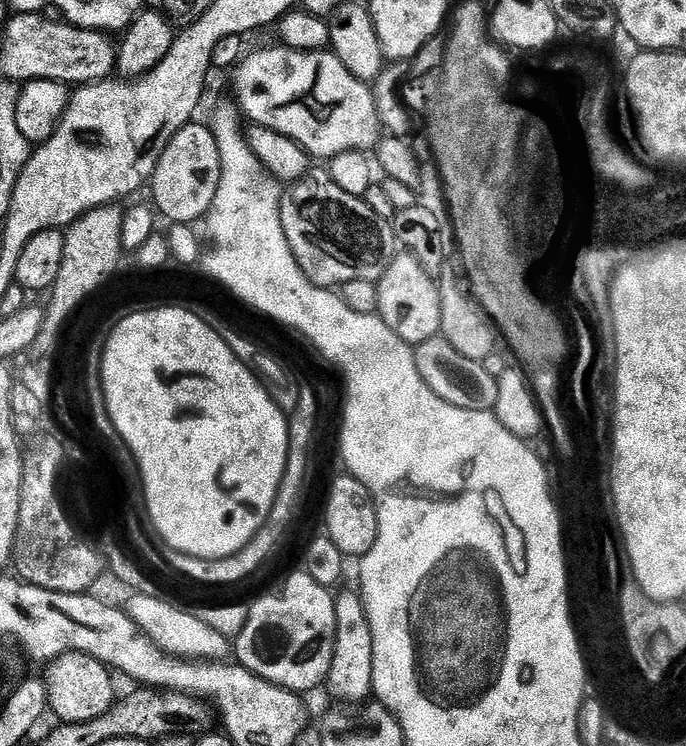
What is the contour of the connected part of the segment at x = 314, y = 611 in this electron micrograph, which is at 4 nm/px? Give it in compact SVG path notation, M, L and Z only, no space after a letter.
M304 573L288 577L286 590L277 597L261 595L261 600L251 601L249 620L240 636L234 640L234 656L243 667L249 668L256 676L277 684L280 688L289 688L297 694L305 694L328 679L328 671L334 658L336 645L336 601L327 587L320 585L314 578Z

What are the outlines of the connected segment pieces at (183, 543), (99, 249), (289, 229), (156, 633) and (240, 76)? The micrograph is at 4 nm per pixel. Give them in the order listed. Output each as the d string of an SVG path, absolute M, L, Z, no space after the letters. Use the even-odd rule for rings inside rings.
M156 312L146 316L135 316L120 328L113 337L112 348L109 349L107 361L108 399L111 400L112 415L124 432L132 447L136 448L137 456L144 465L144 473L148 480L148 495L151 500L152 514L159 525L159 539L164 541L169 549L181 552L194 559L226 559L243 551L259 534L260 528L267 522L276 496L280 492L284 471L287 470L287 426L289 417L285 409L263 388L265 385L258 379L257 373L243 360L233 360L228 350L192 316L184 312Z
M103 206L89 210L92 216L84 221L75 220L68 225L64 232L64 253L62 254L62 270L58 270L56 283L52 285L50 294L54 301L46 306L44 324L47 331L44 335L50 339L57 330L57 325L65 317L69 309L76 301L84 296L85 292L91 292L92 288L103 280L107 275L107 267L110 260L116 257L119 247L120 213L123 211L120 206Z
M313 167L307 175L296 183L289 183L280 197L280 217L282 230L286 234L286 242L298 262L298 266L319 288L335 289L341 284L352 282L354 278L366 278L379 281L388 269L389 261L380 260L380 255L388 248L390 242L389 229L367 202L354 194L346 194L338 182L332 180L323 167Z
M132 594L127 597L126 611L132 621L140 627L141 633L147 636L161 652L173 658L183 658L188 662L220 662L229 655L230 640L217 630L212 630L194 614L176 610L167 599L158 599L148 595Z
M287 46L279 47L247 55L237 67L236 100L240 110L250 116L250 122L290 137L315 159L331 160L349 151L373 151L384 131L371 87L365 81L354 78L331 51L304 52Z

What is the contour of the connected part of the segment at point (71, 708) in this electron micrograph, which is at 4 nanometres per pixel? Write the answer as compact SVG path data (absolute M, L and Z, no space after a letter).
M65 652L45 668L48 669L42 674L42 681L47 692L47 707L51 715L57 716L57 721L77 724L93 720L106 714L106 710L110 710L117 699L118 693L112 689L113 673L85 652Z

